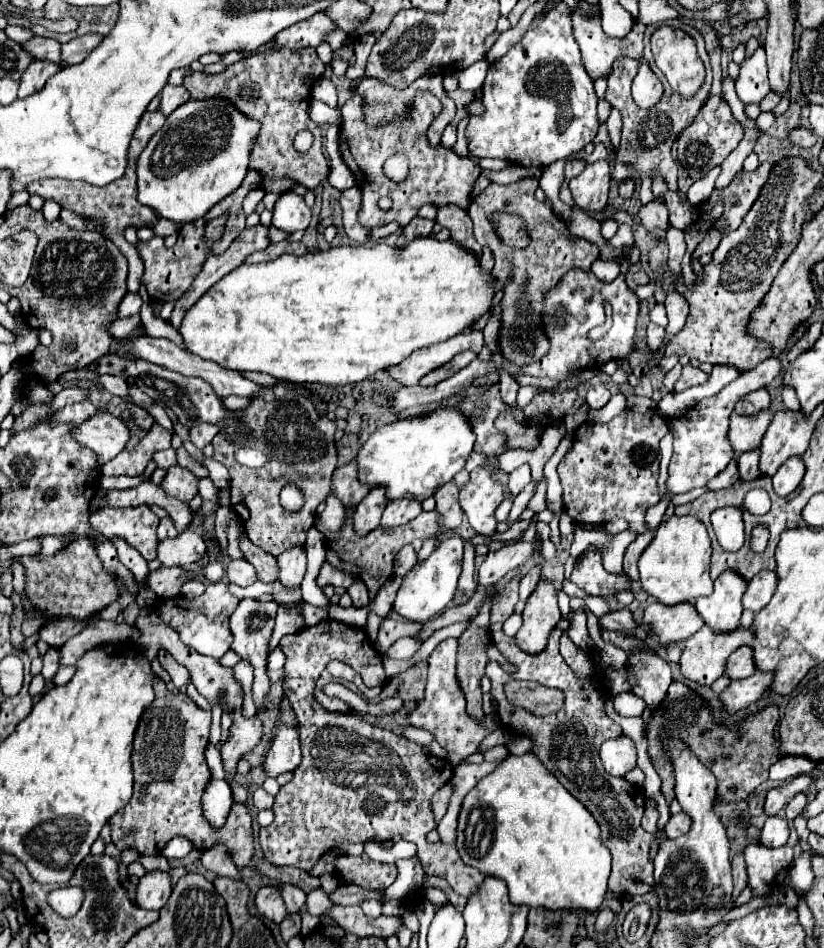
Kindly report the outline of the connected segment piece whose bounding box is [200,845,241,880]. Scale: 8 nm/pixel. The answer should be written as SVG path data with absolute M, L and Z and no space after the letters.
M216 845L204 850L200 861L208 871L213 871L218 876L241 880L240 873L232 861L231 855L223 845Z

